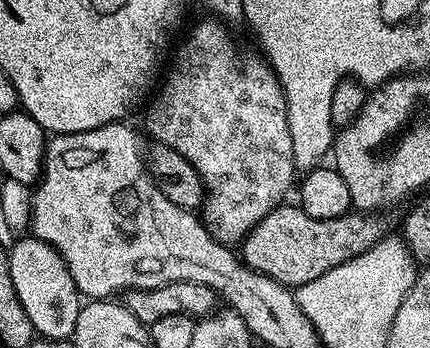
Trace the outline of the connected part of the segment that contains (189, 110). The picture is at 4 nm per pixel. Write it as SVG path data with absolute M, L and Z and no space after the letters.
M216 19L205 20L209 21L199 22L198 25L186 35L185 42L182 43L181 50L178 51L177 58L173 61L173 66L171 66L172 61L168 66L167 72L164 74L155 96L148 102L148 105L150 104L149 114L145 117L145 125L149 128L149 133L153 136L152 140L154 142L169 145L175 151L179 151L179 155L183 155L183 159L187 159L187 163L191 163L191 167L195 167L195 171L199 171L201 181L205 185L207 194L203 202L204 223L208 227L210 235L213 236L216 241L222 241L224 245L233 247L244 241L245 236L250 233L270 211L276 209L278 205L282 204L282 202L288 198L285 196L288 195L289 188L291 188L292 185L294 188L295 177L293 181L293 173L295 174L295 166L293 164L293 148L291 147L291 127L287 123L285 92L279 83L279 79L273 73L273 68L269 66L269 62L265 60L264 56L258 55L256 52L254 52L255 54L249 53L244 57L244 55L241 54L240 47L233 42L232 35L225 30L228 28L226 28L222 22Z

